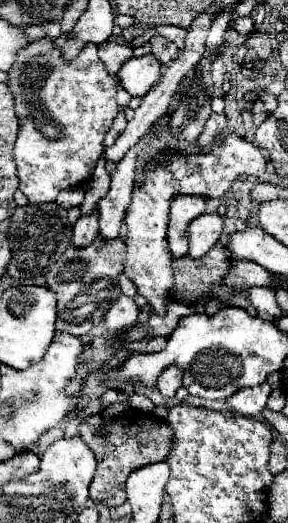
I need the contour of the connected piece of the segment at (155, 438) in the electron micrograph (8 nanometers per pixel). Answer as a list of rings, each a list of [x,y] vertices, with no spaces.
[[[136,408],[124,410],[120,416],[112,418],[106,424],[102,422],[100,414],[94,414],[78,426],[78,434],[88,444],[88,448],[92,448],[96,462],[98,462],[98,468],[90,482],[90,498],[92,502],[106,504],[106,506],[124,504],[126,502],[124,486],[126,486],[126,478],[130,476],[130,472],[142,466],[166,460],[172,450],[172,438],[174,438],[174,430],[168,428],[164,420],[160,420],[152,412],[142,412]]]

